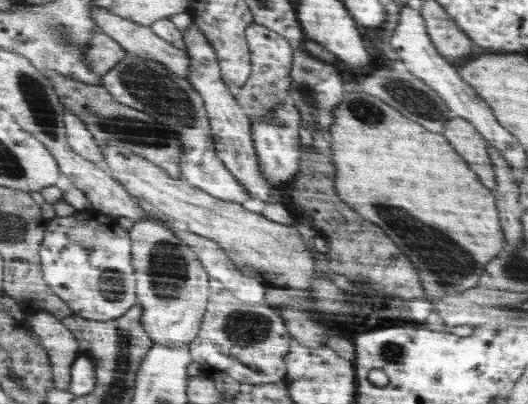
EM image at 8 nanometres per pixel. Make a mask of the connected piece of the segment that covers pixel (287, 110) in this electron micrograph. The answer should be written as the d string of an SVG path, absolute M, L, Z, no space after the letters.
M284 102L273 108L276 121L282 121L284 126L274 126L270 122L262 122L251 118L252 140L259 162L259 171L276 186L286 186L295 179L302 164L302 142L298 130L303 122L303 114L291 102Z

